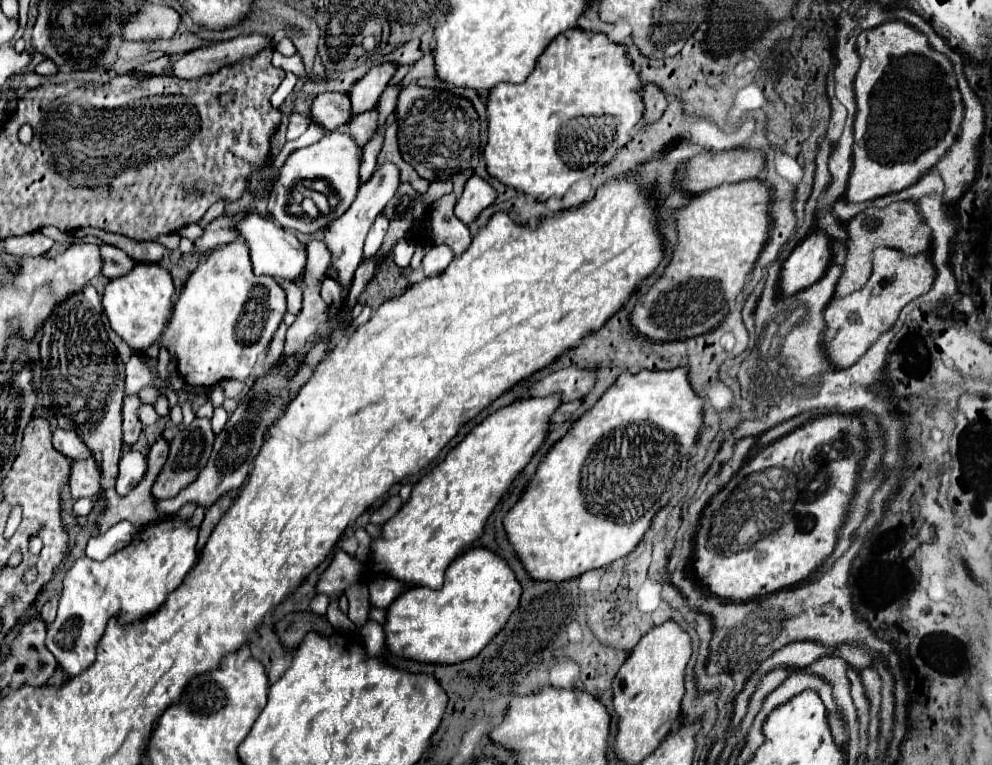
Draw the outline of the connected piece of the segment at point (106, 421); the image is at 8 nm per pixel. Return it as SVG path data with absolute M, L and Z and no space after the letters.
M87 287L81 295L73 295L47 319L41 329L41 359L39 359L39 403L53 409L53 415L63 429L75 431L83 443L91 449L103 477L101 495L105 509L97 519L99 533L105 533L115 523L127 519L133 527L147 527L163 515L155 509L155 501L121 499L113 491L115 467L119 465L122 441L121 409L125 397L125 365L117 363L117 353L103 327L103 309L95 313Z

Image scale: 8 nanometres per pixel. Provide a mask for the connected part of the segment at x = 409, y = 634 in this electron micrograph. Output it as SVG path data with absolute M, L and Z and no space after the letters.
M483 547L469 549L447 567L445 583L439 591L433 591L429 587L409 587L387 607L387 619L383 623L387 649L397 657L413 659L419 663L455 665L473 659L507 623L509 615L519 605L519 597L521 597L521 585L515 579L507 561L503 561L501 557L493 555Z

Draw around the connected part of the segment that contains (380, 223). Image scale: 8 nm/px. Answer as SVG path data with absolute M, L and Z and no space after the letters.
M379 215L375 219L375 223L369 229L367 239L365 239L365 247L363 247L363 257L365 259L369 259L371 255L375 255L379 251L379 247L383 243L383 237L385 237L385 231L387 231L387 225L389 225L389 221L383 215Z

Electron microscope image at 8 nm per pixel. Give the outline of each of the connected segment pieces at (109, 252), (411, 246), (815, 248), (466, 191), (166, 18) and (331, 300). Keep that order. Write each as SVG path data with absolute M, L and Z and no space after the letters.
M99 245L99 251L101 251L101 257L103 257L103 275L107 279L121 277L135 267L135 261L125 251L121 251L117 247Z
M401 239L393 249L393 261L397 263L397 267L409 267L413 253L415 253L415 241Z
M819 231L811 233L805 241L801 241L793 249L793 253L783 263L777 281L777 293L781 297L789 297L809 287L825 273L829 261L831 261L829 237Z
M471 175L467 185L463 187L463 193L459 195L459 201L455 203L457 217L469 225L473 223L483 209L487 209L497 199L497 191L485 183L479 175Z
M143 1L129 23L137 23L137 35L143 39L169 39L179 27L179 13L157 1Z
M325 279L321 285L321 297L327 305L339 305L343 301L343 289L333 279Z

